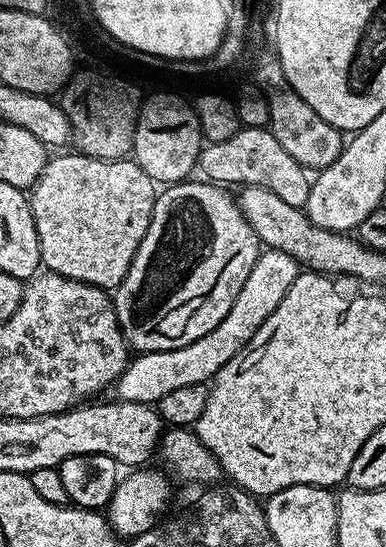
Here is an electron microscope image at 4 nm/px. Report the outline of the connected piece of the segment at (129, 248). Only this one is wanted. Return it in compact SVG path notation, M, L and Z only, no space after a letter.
M56 153L48 160L48 164L42 169L38 181L30 189L30 198L32 200L32 212L34 213L34 225L38 225L38 245L40 246L40 262L45 268L62 277L70 277L74 281L89 283L95 287L105 289L115 289L126 277L130 265L134 261L134 253L138 253L138 245L142 245L142 237L146 237L146 229L150 225L150 217L154 213L156 196L158 194L157 184L152 182L142 168L131 158L122 159L91 159L89 155L71 153Z

